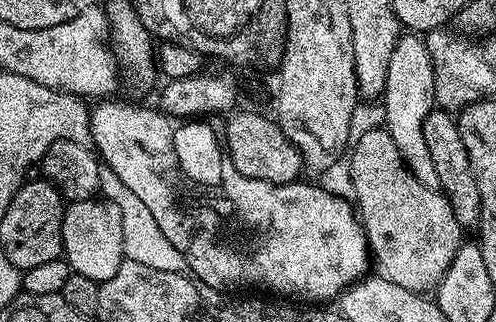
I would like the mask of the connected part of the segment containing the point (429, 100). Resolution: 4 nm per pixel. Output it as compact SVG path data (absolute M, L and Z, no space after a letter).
M412 32L403 33L394 46L390 65L387 67L386 86L382 97L385 120L383 123L394 140L394 146L398 147L398 152L402 154L404 164L418 182L428 190L439 192L441 182L422 133L422 125L436 106L435 101L433 64L430 62L429 50L419 35Z

